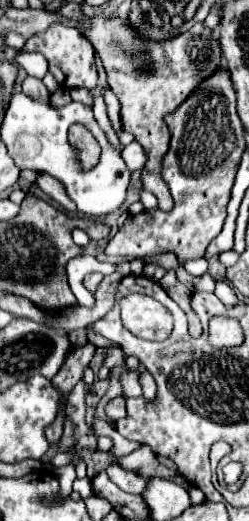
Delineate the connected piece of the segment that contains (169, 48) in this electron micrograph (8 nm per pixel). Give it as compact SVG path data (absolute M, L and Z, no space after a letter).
M93 18L91 30L81 32L91 40L99 58L105 62L103 66L109 76L107 80L121 102L123 130L133 134L135 142L139 142L145 150L147 162L141 170L143 188L157 196L159 208L167 210L171 208L173 200L159 176L159 160L163 158L163 152L167 152L169 142L163 116L175 110L187 98L187 92L193 92L195 86L199 86L203 76L209 76L209 72L215 72L215 68L223 64L219 44L211 38L211 30L207 30L203 24L195 24L189 32L179 36L179 40L163 44L163 48L155 48L155 42L131 40L131 32L127 32L125 20Z

